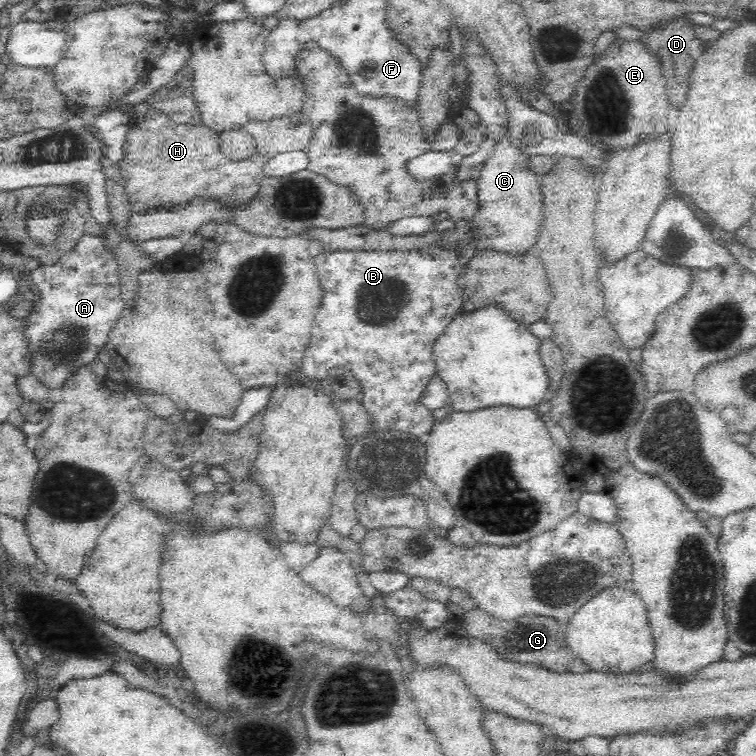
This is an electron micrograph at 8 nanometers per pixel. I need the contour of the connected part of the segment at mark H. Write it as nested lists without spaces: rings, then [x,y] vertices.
[[[149,109],[142,117],[131,116],[128,120],[128,132],[124,140],[124,157],[116,165],[121,173],[123,188],[127,192],[133,213],[156,212],[177,207],[196,197],[218,198],[226,205],[244,205],[252,200],[260,190],[262,168],[259,156],[252,156],[242,162],[224,160],[224,152],[220,152],[218,132],[206,126],[189,126],[174,124],[164,113]]]

